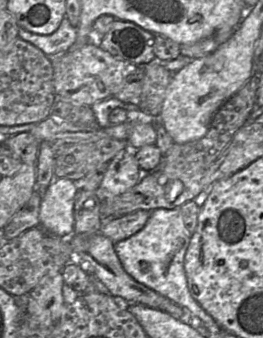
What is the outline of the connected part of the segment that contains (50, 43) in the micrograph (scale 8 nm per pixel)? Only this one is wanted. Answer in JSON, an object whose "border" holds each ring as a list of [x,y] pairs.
{"border":[[[65,16],[57,30],[52,34],[32,33],[21,26],[18,28],[18,34],[20,38],[35,45],[47,56],[55,57],[70,50],[77,38],[77,28]]]}

